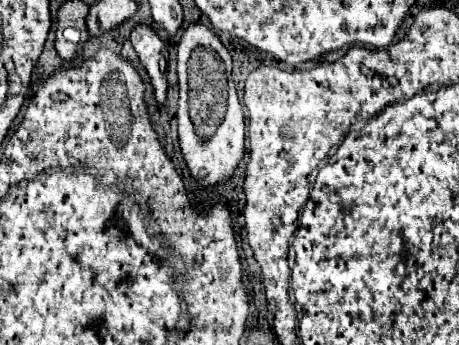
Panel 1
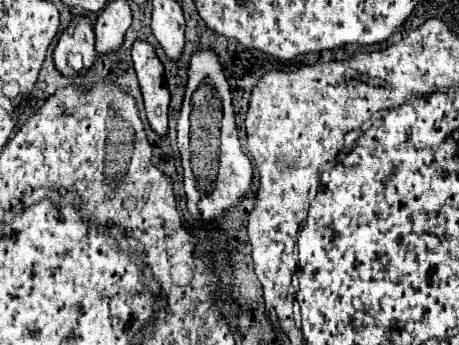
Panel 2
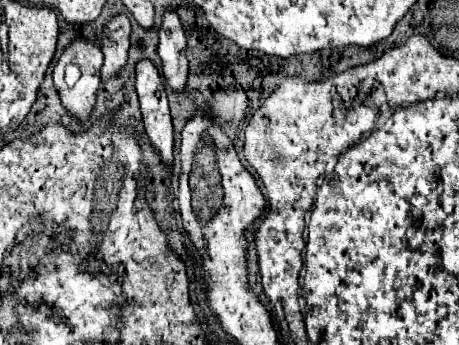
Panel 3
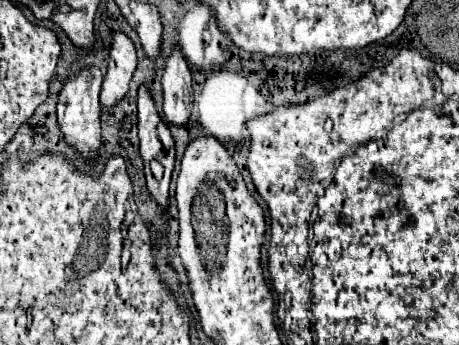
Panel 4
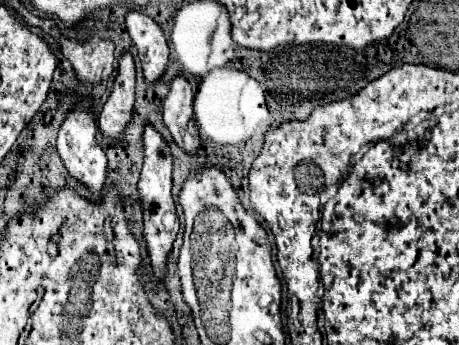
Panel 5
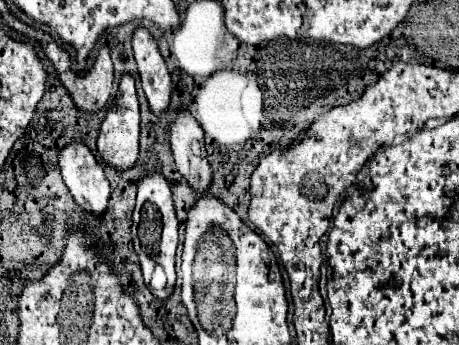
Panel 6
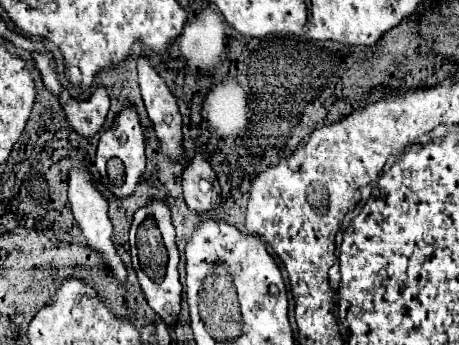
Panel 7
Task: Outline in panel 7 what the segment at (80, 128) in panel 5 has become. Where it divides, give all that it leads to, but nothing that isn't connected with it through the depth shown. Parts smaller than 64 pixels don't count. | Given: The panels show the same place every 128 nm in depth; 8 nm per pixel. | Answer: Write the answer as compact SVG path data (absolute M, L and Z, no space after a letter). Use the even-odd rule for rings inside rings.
M78 166L70 172L70 182L68 182L68 198L70 198L70 206L72 206L72 214L74 214L74 220L78 222L84 238L86 238L86 244L90 246L90 250L94 252L100 252L102 254L102 260L106 264L106 268L112 272L112 276L124 284L126 282L126 266L122 264L122 258L118 256L114 244L112 244L112 222L108 218L108 202L106 198L94 188L94 184L90 182L90 174L86 168Z

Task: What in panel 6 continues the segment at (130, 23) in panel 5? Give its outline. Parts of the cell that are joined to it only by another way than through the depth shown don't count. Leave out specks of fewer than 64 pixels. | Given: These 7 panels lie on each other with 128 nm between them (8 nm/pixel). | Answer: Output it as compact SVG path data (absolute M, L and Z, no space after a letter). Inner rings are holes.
M138 28L132 38L134 60L138 64L138 74L142 90L148 98L150 110L160 118L170 106L172 82L166 64L158 52L158 46L146 28Z

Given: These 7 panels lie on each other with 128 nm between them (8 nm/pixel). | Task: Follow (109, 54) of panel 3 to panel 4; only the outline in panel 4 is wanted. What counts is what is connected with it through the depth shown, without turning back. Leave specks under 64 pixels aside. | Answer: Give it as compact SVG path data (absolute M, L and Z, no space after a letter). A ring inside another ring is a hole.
M116 32L112 46L110 46L108 72L104 76L104 84L102 84L102 92L100 92L100 104L104 108L116 106L126 96L134 70L136 70L134 44L126 34Z

